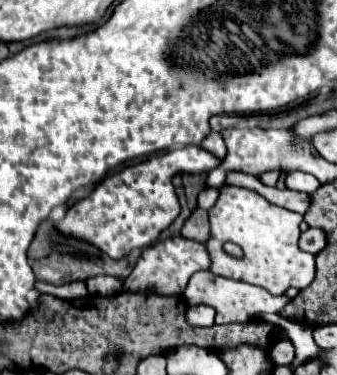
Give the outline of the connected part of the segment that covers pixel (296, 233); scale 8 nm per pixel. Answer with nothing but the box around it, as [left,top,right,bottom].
[204,184,314,294]

